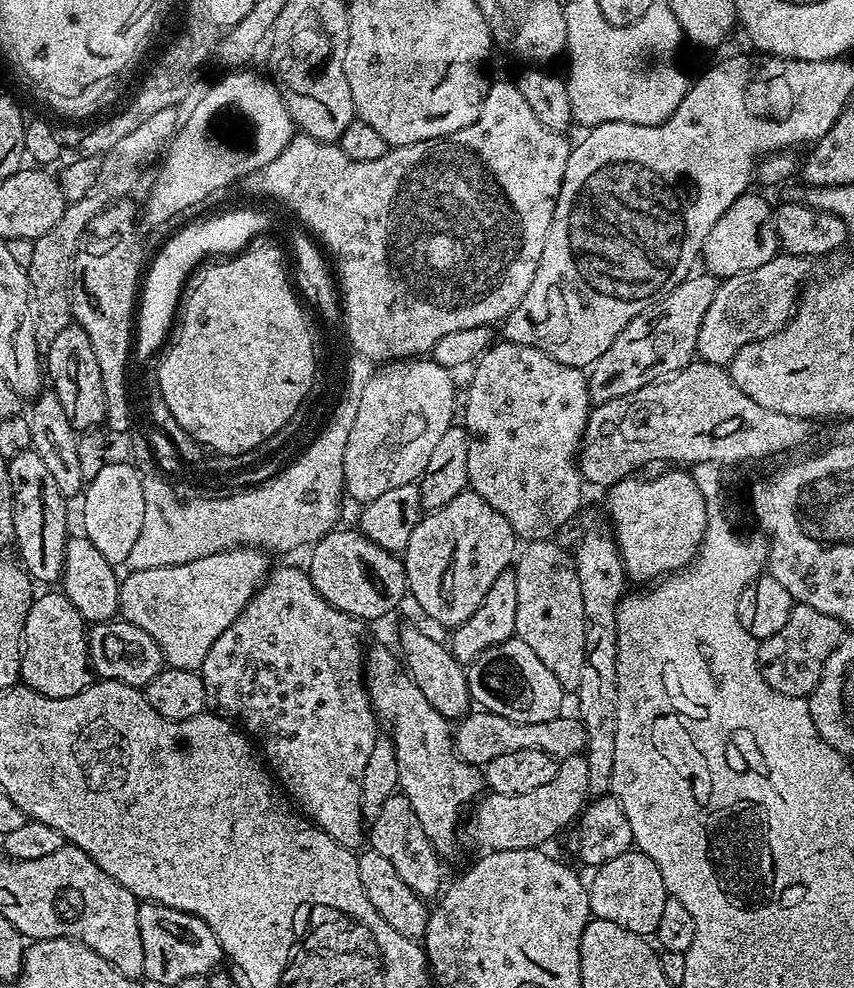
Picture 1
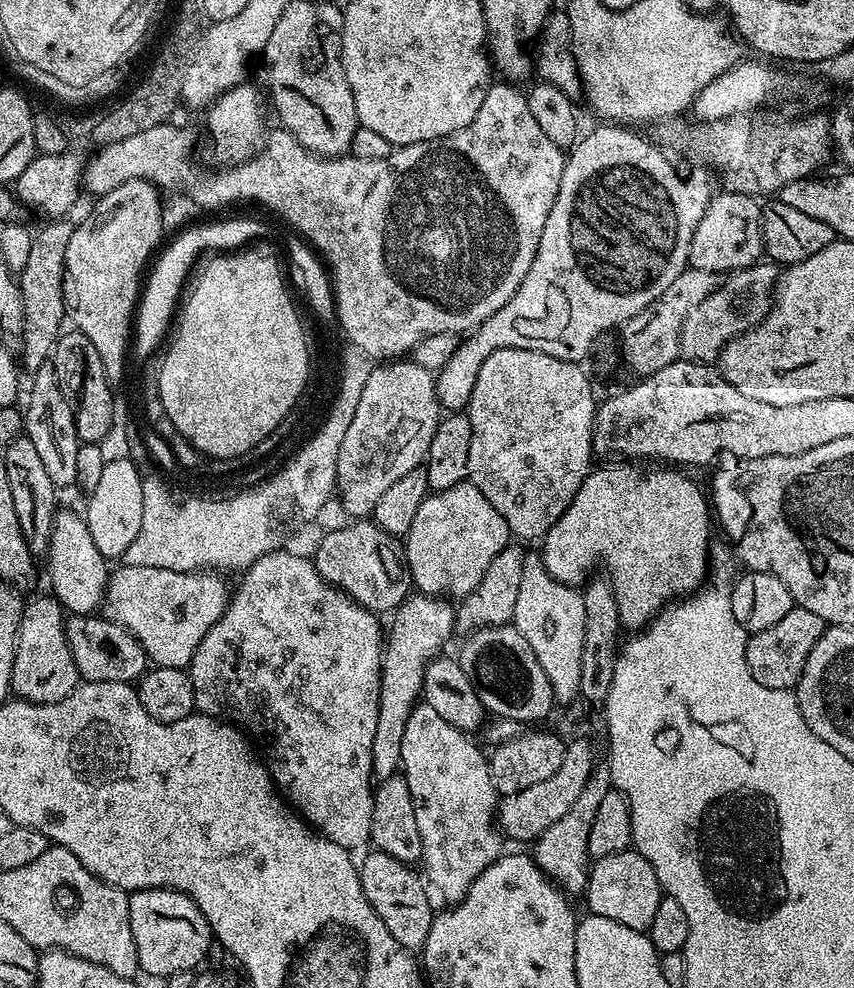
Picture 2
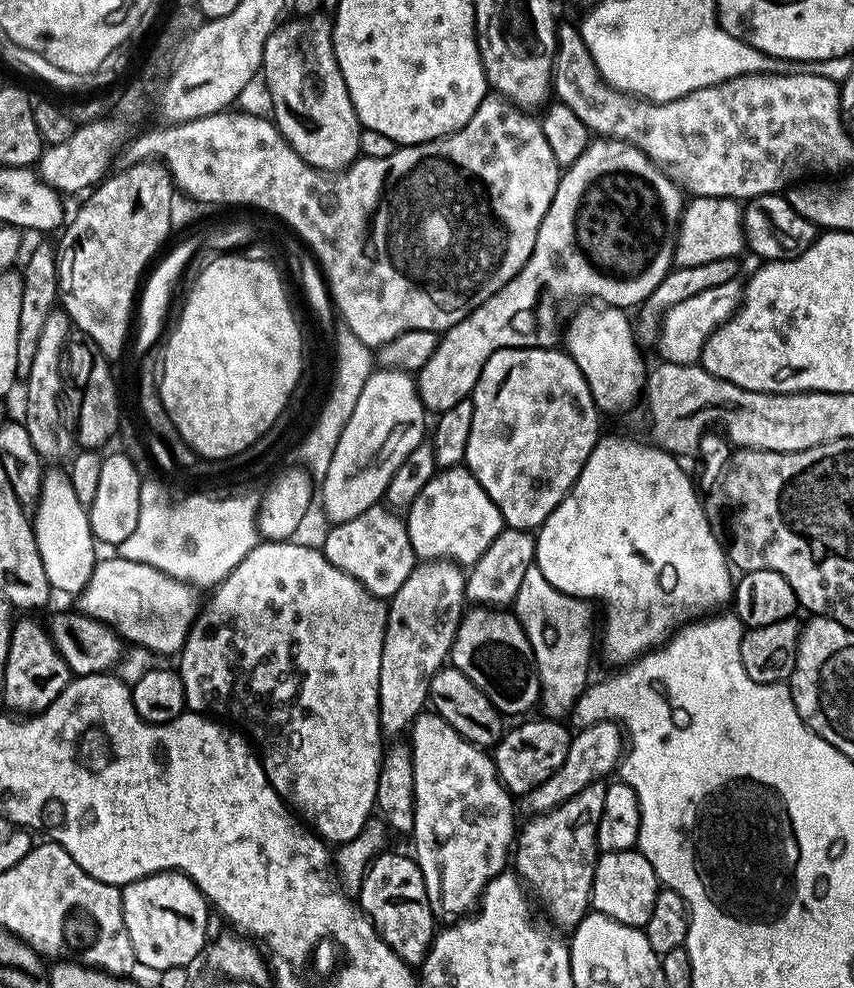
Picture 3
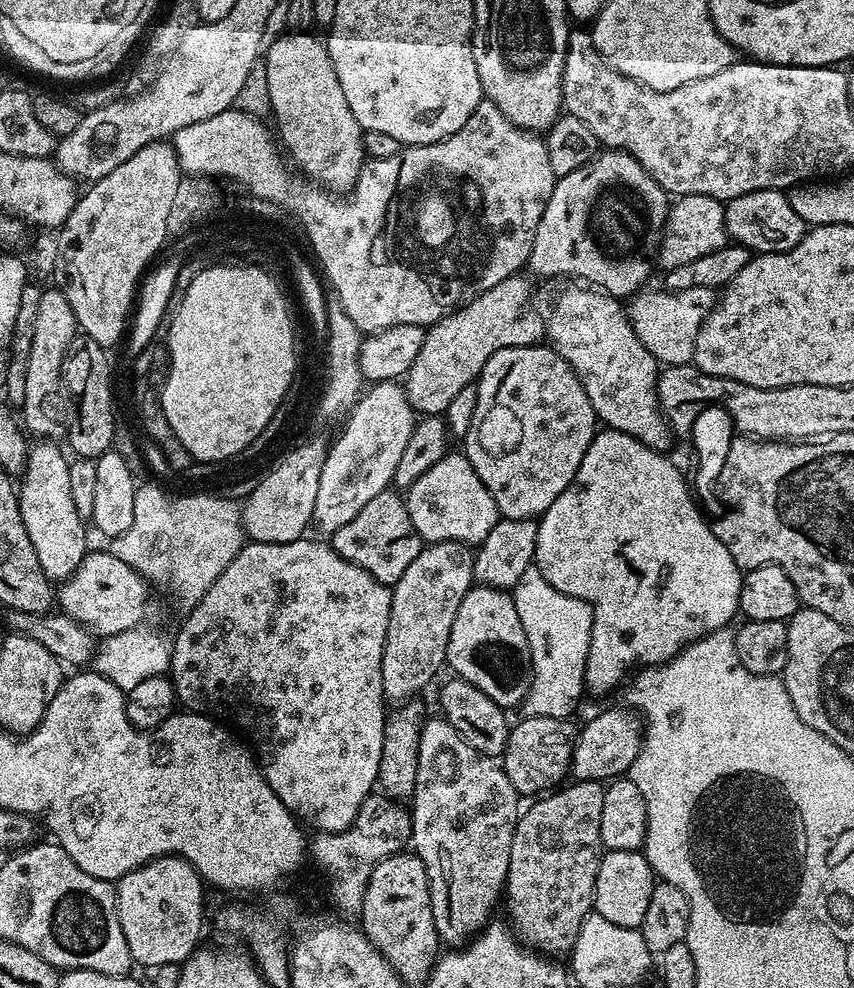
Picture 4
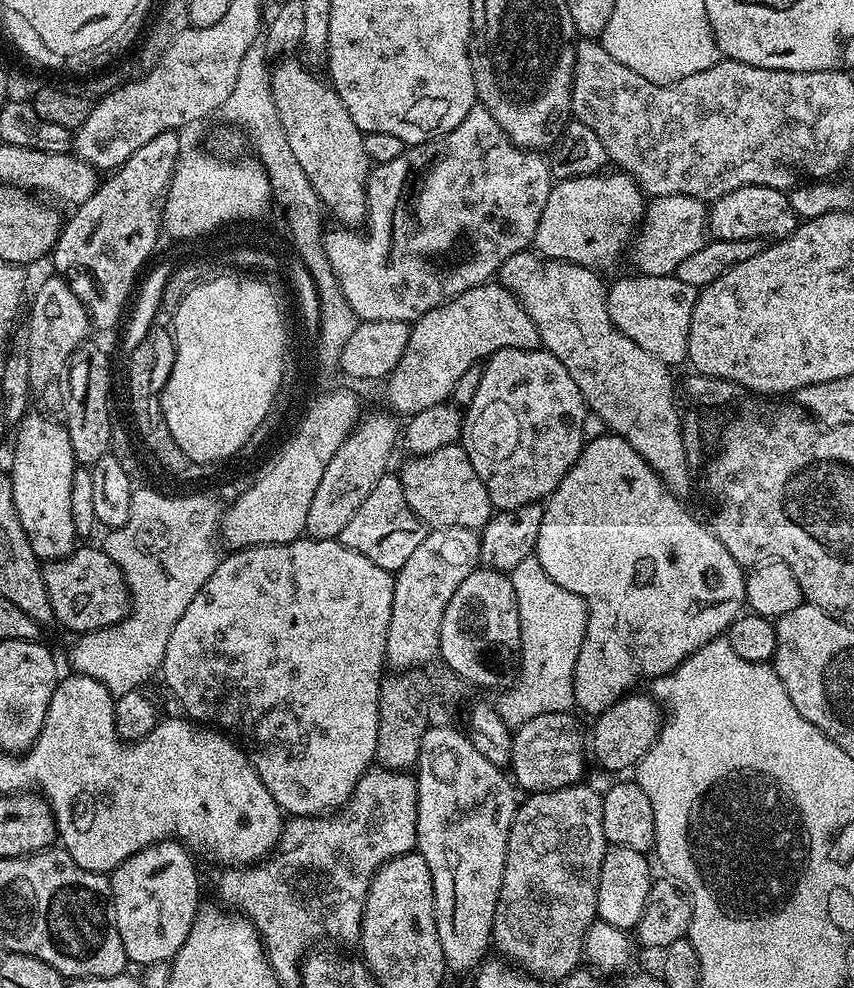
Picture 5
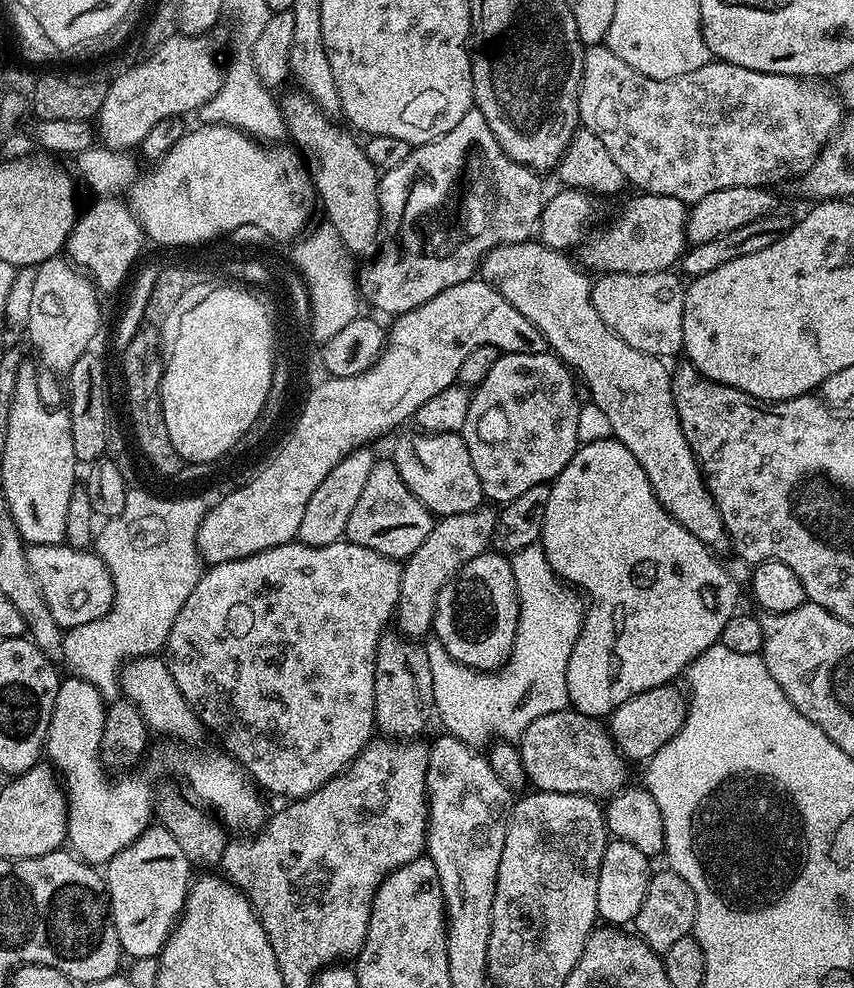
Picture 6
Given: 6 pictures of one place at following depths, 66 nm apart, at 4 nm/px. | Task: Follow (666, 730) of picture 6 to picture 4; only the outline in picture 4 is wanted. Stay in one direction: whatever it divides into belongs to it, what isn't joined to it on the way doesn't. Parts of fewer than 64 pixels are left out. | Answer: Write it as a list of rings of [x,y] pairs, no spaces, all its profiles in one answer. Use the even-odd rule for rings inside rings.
[[[627,707],[624,708],[608,708],[605,712],[598,713],[585,728],[579,729],[572,751],[570,776],[573,781],[604,782],[609,778],[623,777],[631,769],[634,758],[638,758],[640,753],[642,724]]]

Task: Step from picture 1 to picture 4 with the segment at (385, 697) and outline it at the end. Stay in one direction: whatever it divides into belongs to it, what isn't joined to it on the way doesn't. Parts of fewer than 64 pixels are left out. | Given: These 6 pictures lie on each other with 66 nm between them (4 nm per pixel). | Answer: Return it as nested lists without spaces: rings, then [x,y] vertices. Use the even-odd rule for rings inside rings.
[[[429,719],[425,723],[420,730],[418,746],[418,782],[410,801],[410,844],[428,875],[434,926],[445,945],[467,945],[493,919],[492,907],[499,900],[501,903],[504,883],[508,881],[510,842],[514,842],[514,830],[521,811],[521,797],[493,757],[474,750],[474,746],[463,740],[447,720]]]

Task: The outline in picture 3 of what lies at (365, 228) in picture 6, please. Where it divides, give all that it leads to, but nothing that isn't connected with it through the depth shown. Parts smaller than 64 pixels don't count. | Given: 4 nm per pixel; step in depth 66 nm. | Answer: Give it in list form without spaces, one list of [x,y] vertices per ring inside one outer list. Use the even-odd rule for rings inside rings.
[[[319,11],[313,16],[296,16],[292,20],[285,19],[277,24],[270,38],[266,38],[262,54],[262,80],[264,76],[264,84],[268,87],[268,100],[272,103],[271,119],[286,138],[286,142],[319,172],[339,174],[360,156],[362,125],[354,110],[354,102],[350,102],[350,90],[346,90],[342,70],[338,70],[338,58],[334,58],[332,21],[324,15],[323,11]]]

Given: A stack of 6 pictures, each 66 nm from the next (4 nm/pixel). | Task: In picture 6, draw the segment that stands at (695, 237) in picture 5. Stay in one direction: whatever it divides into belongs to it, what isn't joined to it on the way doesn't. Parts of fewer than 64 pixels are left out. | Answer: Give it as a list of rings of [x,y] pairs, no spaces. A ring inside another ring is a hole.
[[[636,194],[609,222],[608,228],[593,231],[579,245],[579,263],[596,274],[650,274],[675,269],[688,244],[688,209],[689,205],[678,198]]]

